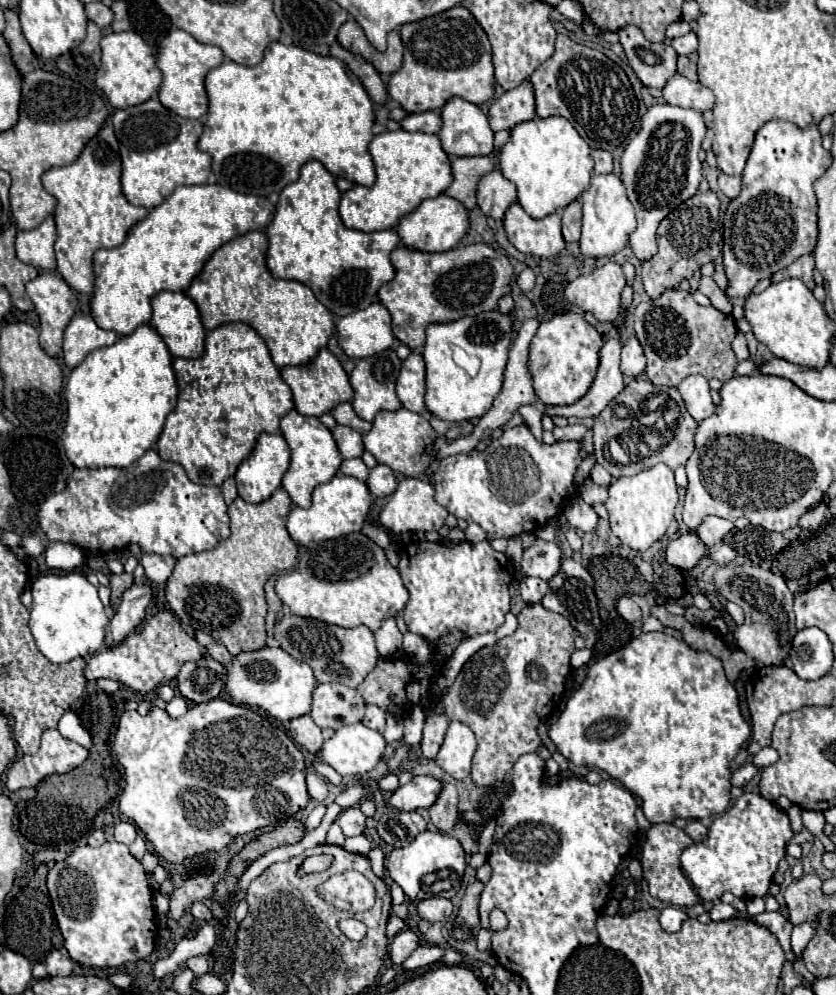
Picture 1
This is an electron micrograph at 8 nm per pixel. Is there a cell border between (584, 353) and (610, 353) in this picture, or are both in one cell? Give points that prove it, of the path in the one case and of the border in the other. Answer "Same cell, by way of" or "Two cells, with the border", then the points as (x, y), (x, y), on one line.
Two cells, with the border (541, 405), (570, 405), (584, 397), (595, 380), (600, 363), (600, 352), (604, 342)

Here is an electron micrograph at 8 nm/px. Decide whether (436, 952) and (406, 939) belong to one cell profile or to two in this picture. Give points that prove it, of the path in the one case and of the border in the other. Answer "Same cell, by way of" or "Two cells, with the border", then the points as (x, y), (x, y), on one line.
Two cells, with the border (402, 970), (403, 963), (407, 960), (407, 957), (417, 947), (420, 947), (422, 942)

